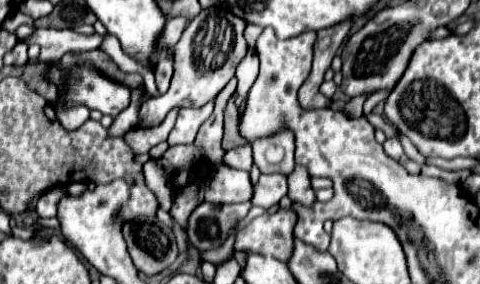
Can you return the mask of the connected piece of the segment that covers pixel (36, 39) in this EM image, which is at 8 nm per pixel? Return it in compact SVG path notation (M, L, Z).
M36 29L24 39L24 43L40 45L42 61L58 61L68 51L92 51L102 43L102 35L80 35L70 29Z

